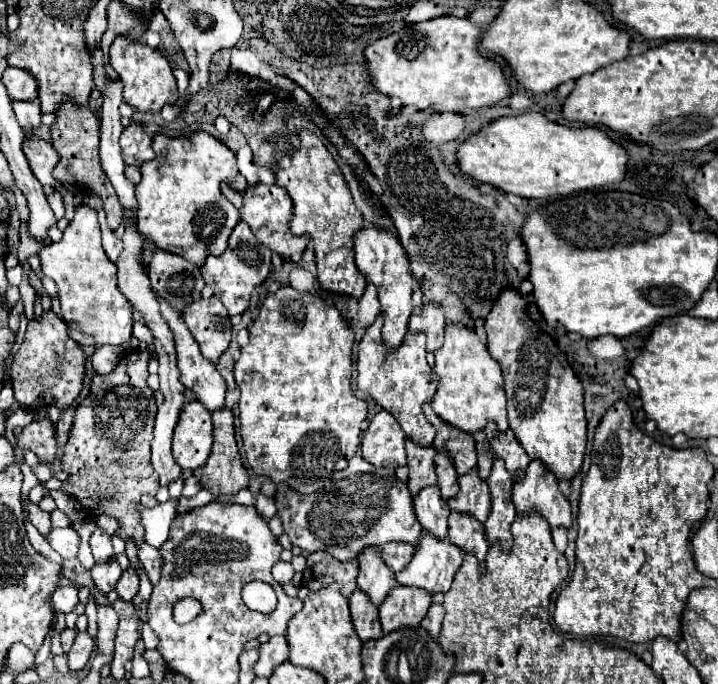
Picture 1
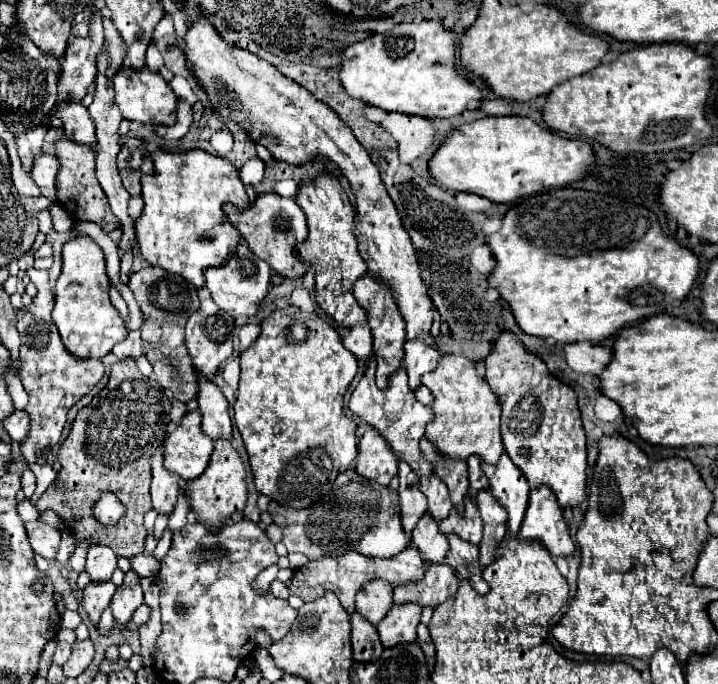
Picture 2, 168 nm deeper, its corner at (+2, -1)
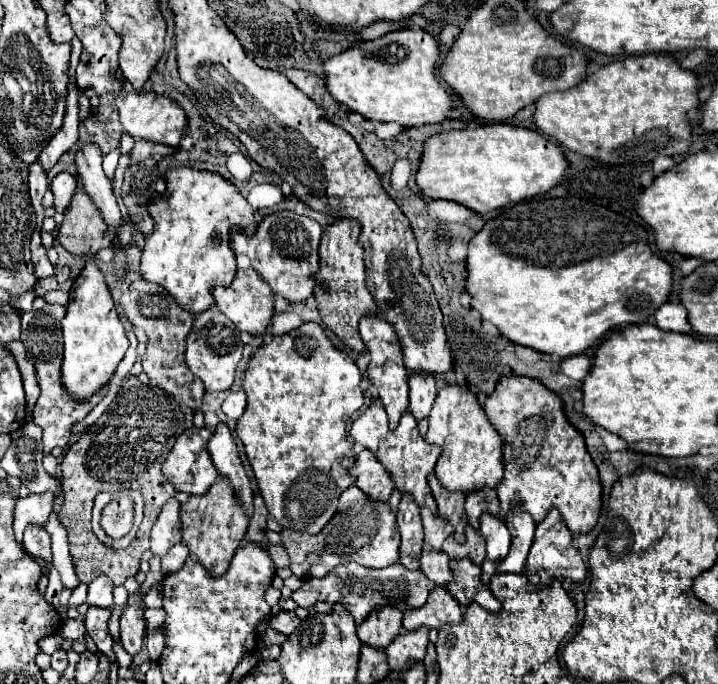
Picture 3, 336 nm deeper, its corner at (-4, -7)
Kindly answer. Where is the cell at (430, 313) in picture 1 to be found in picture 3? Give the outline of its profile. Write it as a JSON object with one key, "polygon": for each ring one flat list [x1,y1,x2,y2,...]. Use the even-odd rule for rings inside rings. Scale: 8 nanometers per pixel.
{"polygon":[[413,372,409,378,409,410,411,414,421,420,429,414,437,388,435,378,429,372]]}

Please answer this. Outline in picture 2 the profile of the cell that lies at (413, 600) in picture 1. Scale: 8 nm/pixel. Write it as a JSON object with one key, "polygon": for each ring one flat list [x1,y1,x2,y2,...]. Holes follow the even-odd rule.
{"polygon":[[393,606,389,614,377,624,377,632,385,648,393,648,397,644,415,642,417,626,421,618,421,606]]}

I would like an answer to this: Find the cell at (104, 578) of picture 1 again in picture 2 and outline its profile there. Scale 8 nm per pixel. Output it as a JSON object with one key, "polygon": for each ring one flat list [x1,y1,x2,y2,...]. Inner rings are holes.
{"polygon":[[89,582,83,590,83,608,91,620,93,626,99,624,99,618,103,614,103,610,109,606,111,596,115,592,115,584,109,582,101,582,101,586,93,586,93,582]]}

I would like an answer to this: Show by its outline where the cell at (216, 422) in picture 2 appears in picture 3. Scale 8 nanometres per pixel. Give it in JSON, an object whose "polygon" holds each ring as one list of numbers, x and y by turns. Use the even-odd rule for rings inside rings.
{"polygon":[[217,422,217,428,213,430,213,436,209,440,209,454,213,458,215,468,219,470,221,476,227,476,237,492,237,496,241,498,243,508,247,510,247,514,253,514,253,492,251,492,251,484,247,478,247,472,241,464,239,452,237,452,237,444,233,438,231,428,227,426,227,422]]}

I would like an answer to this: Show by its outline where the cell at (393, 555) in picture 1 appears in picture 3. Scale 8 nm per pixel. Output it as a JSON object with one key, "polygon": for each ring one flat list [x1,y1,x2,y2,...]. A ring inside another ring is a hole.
{"polygon":[[349,562,349,564,333,568,323,578,309,576,303,582,303,586,297,592,293,592,291,598,295,598,295,602,301,608,307,608,311,614,331,612,333,604,341,602,355,618,355,624,361,624,367,618,367,614,379,606,391,604,391,606,397,606,399,610,407,612,411,608,423,606,427,602,427,596,429,596,429,580,427,580,427,576,423,576,421,570,403,568,401,562,391,564,387,568,381,568,381,570,363,568,361,564]]}

